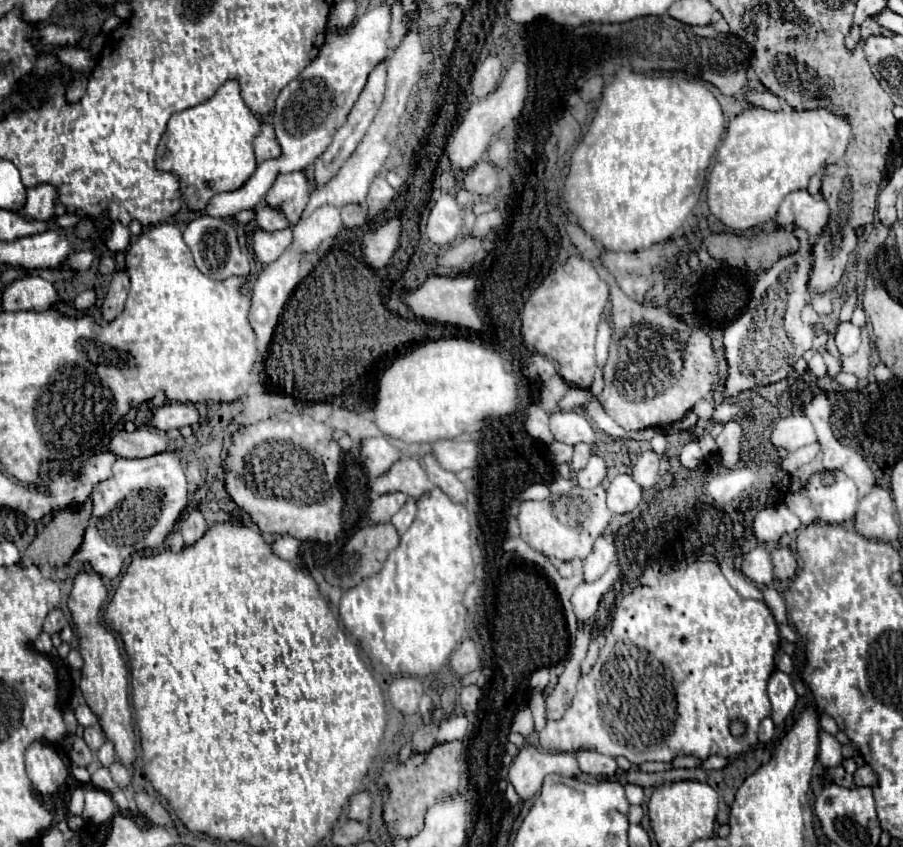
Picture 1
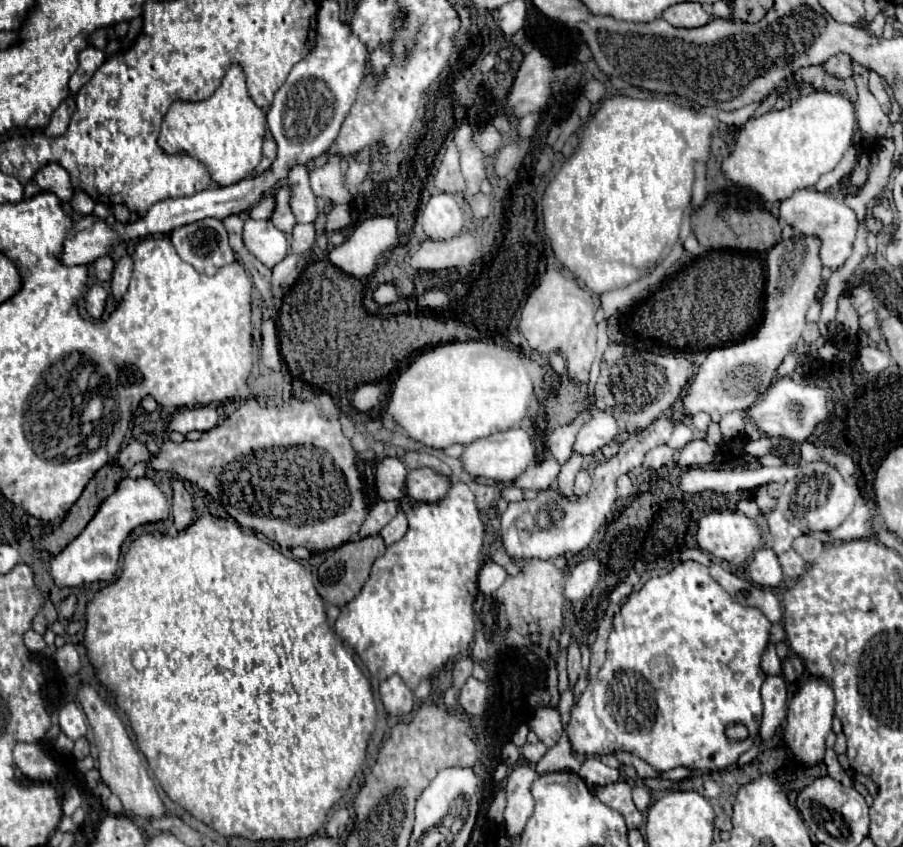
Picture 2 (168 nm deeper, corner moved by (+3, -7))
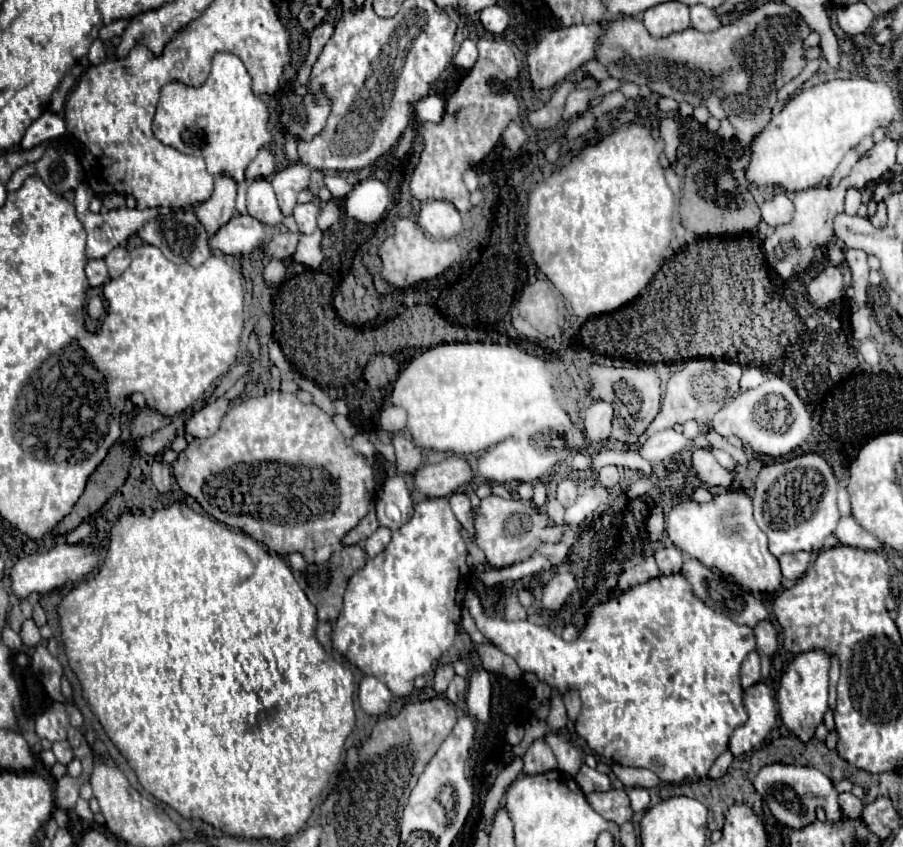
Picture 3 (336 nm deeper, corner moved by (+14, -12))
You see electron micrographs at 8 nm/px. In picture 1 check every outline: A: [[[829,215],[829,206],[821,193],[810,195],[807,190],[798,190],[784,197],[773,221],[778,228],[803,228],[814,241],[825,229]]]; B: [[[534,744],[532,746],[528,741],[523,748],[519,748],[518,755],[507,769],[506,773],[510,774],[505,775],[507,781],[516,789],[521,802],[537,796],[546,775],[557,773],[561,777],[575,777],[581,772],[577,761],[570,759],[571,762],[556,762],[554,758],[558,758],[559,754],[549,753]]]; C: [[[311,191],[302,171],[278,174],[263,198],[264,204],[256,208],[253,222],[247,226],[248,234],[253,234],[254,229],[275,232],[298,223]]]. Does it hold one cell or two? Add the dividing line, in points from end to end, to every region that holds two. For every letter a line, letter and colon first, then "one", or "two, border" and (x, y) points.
A: one
B: one
C: two, border (264, 204), (274, 206), (291, 225)

